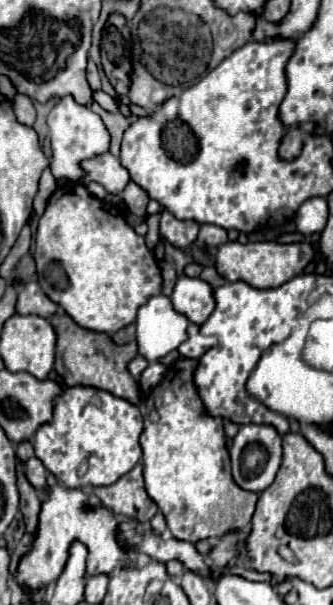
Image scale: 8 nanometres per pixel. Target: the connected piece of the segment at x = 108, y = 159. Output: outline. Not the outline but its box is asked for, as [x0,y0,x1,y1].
[79,151,121,195]

